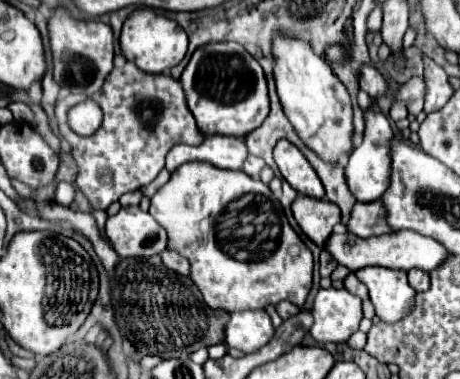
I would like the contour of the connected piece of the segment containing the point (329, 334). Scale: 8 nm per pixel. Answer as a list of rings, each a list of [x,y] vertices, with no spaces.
[[[320,289],[314,299],[312,315],[314,325],[310,335],[318,343],[344,343],[354,331],[358,331],[362,301],[346,289]]]

